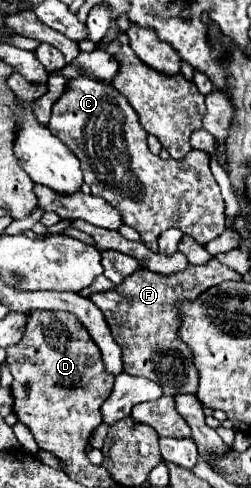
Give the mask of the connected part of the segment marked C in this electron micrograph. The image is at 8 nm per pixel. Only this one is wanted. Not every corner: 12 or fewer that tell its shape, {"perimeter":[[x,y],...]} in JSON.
{"perimeter":[[83,76],[47,128],[91,192],[157,240],[225,230],[207,154],[161,160],[113,86]]}

